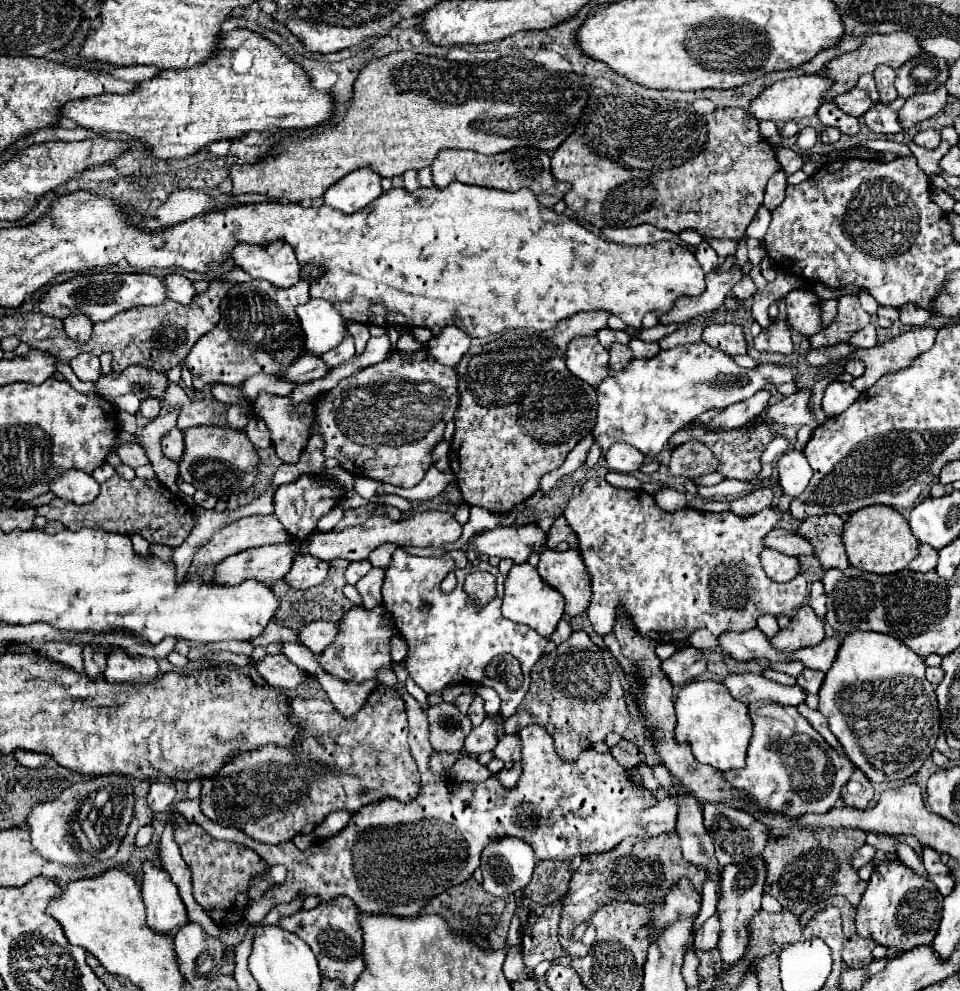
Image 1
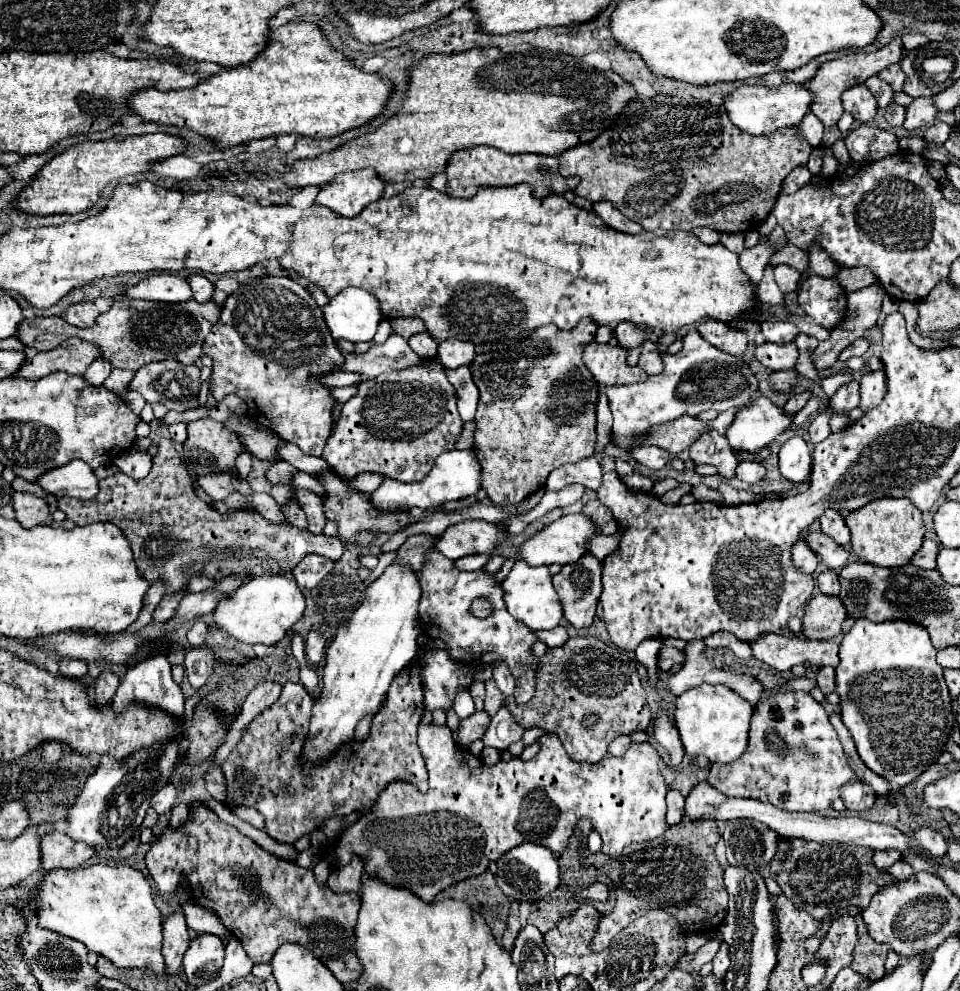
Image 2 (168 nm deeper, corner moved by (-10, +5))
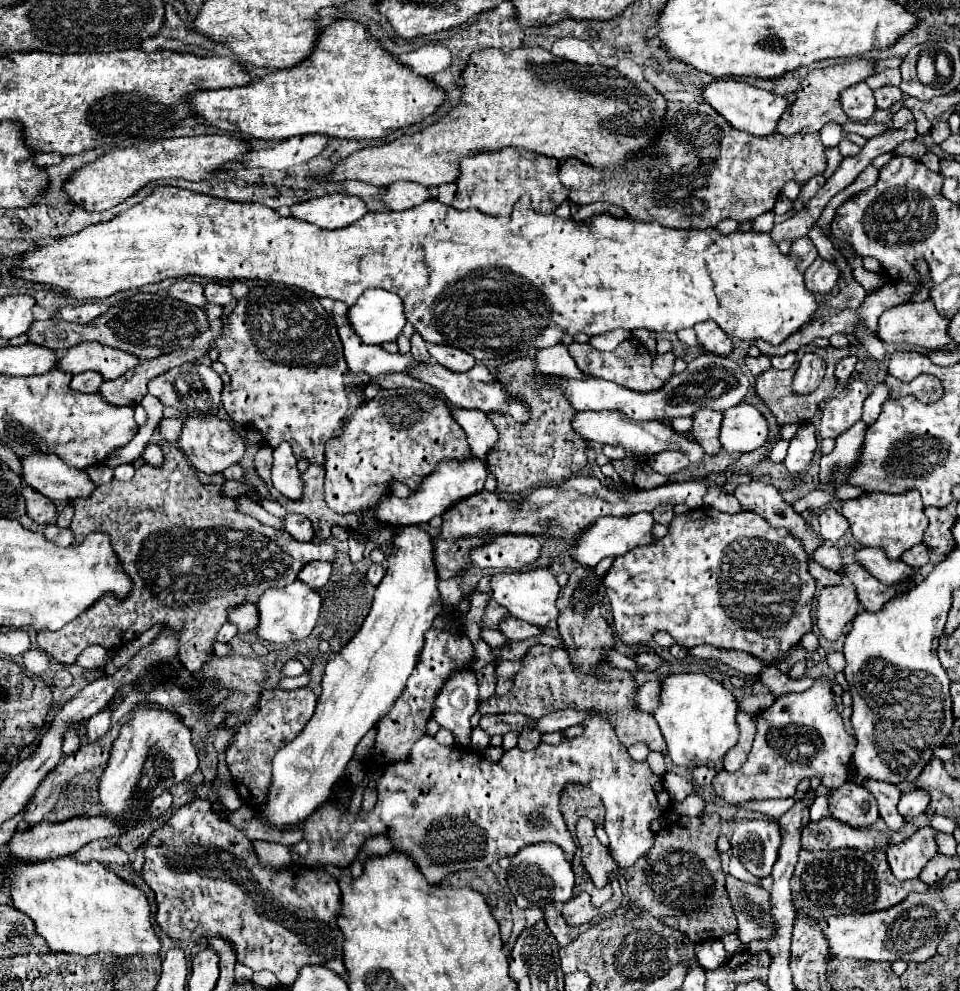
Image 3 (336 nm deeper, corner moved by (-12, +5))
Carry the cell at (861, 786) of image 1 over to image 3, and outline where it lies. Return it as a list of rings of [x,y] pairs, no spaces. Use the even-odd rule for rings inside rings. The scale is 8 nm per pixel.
[[[842,784],[838,790],[832,790],[828,796],[830,816],[852,828],[870,826],[878,820],[878,806],[874,796],[864,786]]]

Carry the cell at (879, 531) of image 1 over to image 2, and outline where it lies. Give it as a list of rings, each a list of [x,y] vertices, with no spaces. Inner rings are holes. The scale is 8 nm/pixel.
[[[880,498],[846,516],[846,526],[852,532],[852,552],[876,566],[906,566],[920,550],[924,540],[924,522],[920,510],[906,498]]]

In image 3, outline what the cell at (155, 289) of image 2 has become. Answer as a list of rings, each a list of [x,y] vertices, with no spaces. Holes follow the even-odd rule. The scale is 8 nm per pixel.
[[[176,282],[172,288],[170,288],[170,296],[176,298],[176,300],[182,300],[190,306],[198,306],[202,308],[208,300],[204,296],[204,286],[198,284],[198,282]]]

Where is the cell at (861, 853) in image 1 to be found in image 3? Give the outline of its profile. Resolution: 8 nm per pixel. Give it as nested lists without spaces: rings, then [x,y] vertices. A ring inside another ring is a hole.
[[[926,826],[926,828],[920,828],[910,840],[888,846],[888,850],[886,850],[888,866],[898,880],[918,878],[918,874],[922,872],[926,862],[938,852],[934,834],[936,834],[936,830]]]

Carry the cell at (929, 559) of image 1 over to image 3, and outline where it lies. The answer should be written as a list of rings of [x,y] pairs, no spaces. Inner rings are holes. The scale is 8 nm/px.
[[[916,544],[914,548],[906,550],[902,554],[902,562],[906,562],[908,566],[912,566],[916,570],[922,568],[924,564],[928,564],[928,550],[926,550],[926,546],[924,544]]]

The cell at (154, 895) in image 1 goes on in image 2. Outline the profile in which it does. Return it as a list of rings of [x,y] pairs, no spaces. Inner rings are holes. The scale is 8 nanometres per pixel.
[[[176,910],[174,914],[166,916],[162,922],[162,954],[168,966],[168,974],[176,974],[178,968],[182,966],[182,956],[188,948],[188,926],[186,926],[186,916],[184,910]]]

